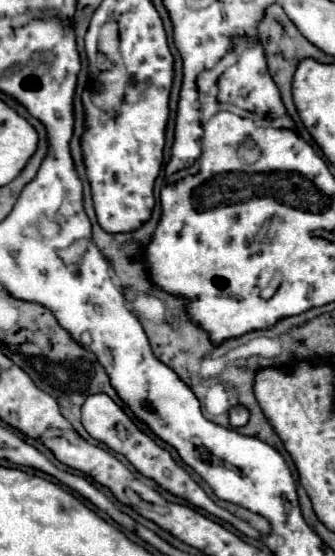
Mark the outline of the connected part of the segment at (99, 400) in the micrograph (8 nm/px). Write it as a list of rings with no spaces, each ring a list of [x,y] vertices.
[[[93,394],[93,396],[87,396],[87,400],[85,400],[83,408],[81,408],[81,424],[85,426],[85,430],[89,432],[91,438],[95,438],[97,442],[105,444],[107,448],[111,448],[111,450],[123,454],[143,476],[155,480],[161,488],[165,488],[165,490],[171,492],[173,496],[179,496],[179,498],[187,500],[189,504],[193,504],[193,506],[197,506],[197,508],[201,508],[201,510],[205,510],[205,512],[209,512],[209,514],[213,514],[213,516],[217,516],[217,518],[221,518],[221,520],[225,520],[225,522],[229,522],[229,524],[233,524],[239,532],[243,532],[243,534],[247,534],[247,536],[251,536],[251,538],[261,538],[261,534],[259,534],[255,528],[251,528],[245,520],[239,520],[239,518],[233,516],[231,512],[219,508],[219,506],[205,494],[205,490],[171,458],[171,454],[169,454],[167,450],[163,450],[161,446],[157,446],[149,436],[145,436],[145,434],[127,418],[127,414],[125,414],[107,394]]]

